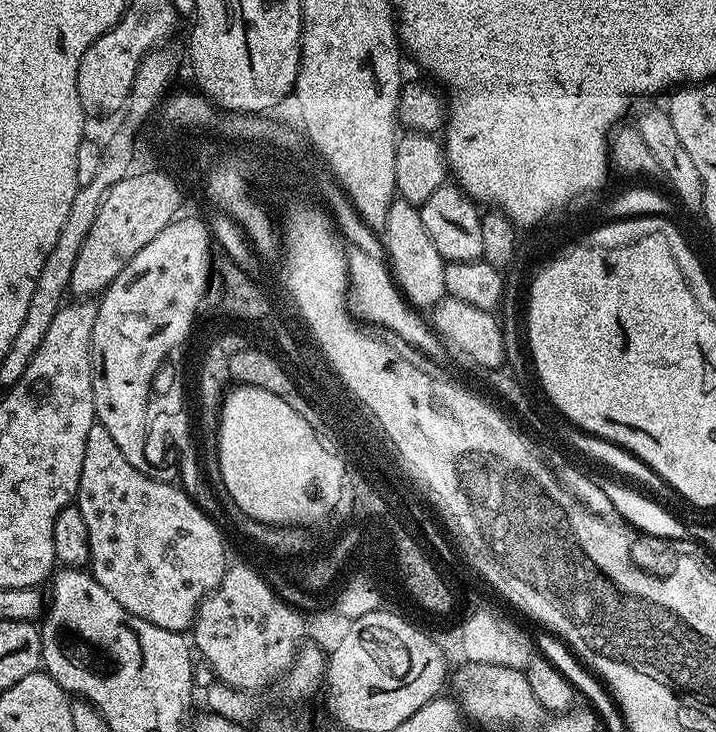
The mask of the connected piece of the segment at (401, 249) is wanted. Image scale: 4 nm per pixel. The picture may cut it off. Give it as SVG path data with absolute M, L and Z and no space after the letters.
M399 198L392 201L390 214L386 214L386 226L382 229L382 243L392 270L396 287L404 294L405 300L417 310L431 310L437 302L443 300L444 266L442 254L434 247L426 226L422 226L419 207Z

